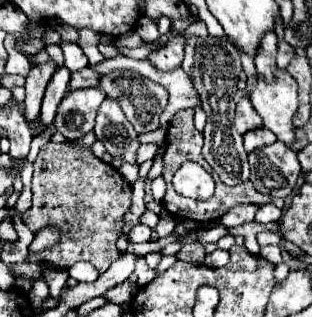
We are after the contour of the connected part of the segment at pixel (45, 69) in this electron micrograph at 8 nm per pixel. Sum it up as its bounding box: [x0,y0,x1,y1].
[24,59,58,121]

